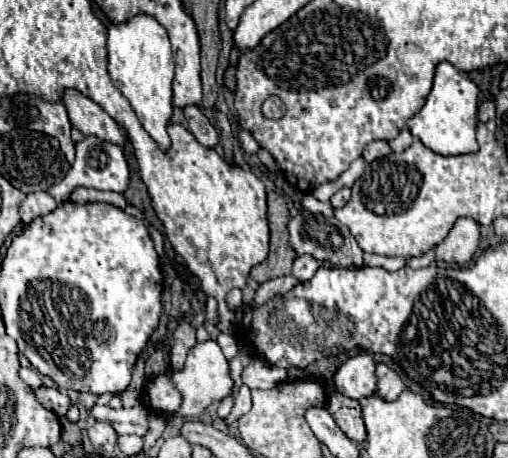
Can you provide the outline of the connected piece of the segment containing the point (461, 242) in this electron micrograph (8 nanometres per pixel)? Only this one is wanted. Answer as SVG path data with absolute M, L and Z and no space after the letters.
M459 218L449 236L435 246L435 260L451 266L465 266L479 248L479 224L471 218Z

